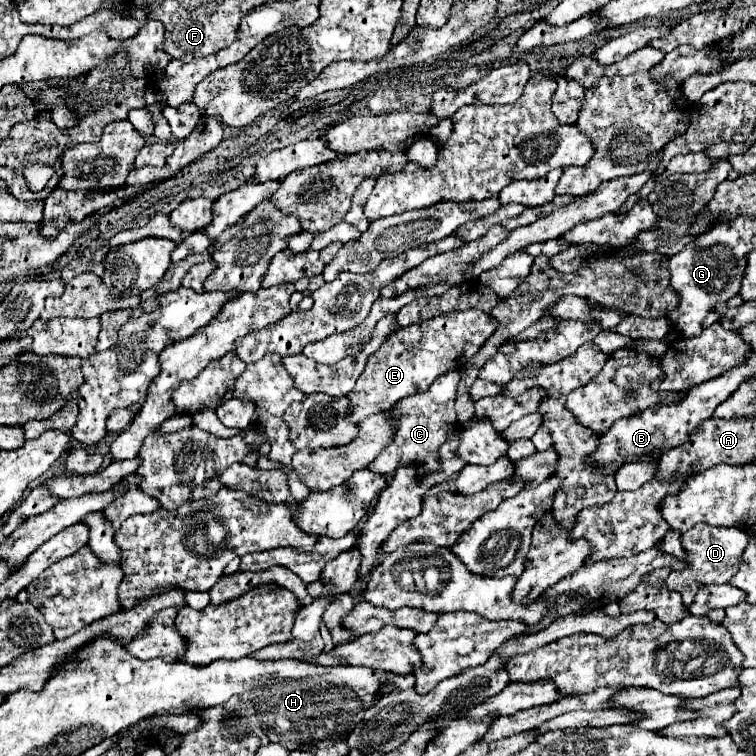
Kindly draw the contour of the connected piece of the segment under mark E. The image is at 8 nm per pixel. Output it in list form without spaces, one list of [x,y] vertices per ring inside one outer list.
[[[468,309],[450,311],[390,335],[384,345],[368,359],[354,391],[348,393],[352,421],[360,421],[372,413],[388,411],[396,401],[426,391],[434,379],[448,373],[450,369],[460,369],[472,355],[476,355],[494,331],[496,319],[492,315]]]

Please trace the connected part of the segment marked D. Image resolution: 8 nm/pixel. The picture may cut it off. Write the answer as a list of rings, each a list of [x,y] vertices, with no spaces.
[[[708,523],[694,525],[690,531],[682,533],[681,543],[688,554],[688,569],[684,571],[672,571],[666,579],[668,589],[674,589],[682,595],[684,605],[692,605],[692,599],[696,597],[696,591],[700,585],[710,583],[728,583],[734,573],[740,567],[742,553],[748,545],[748,535],[742,529],[724,529],[724,527],[712,527]]]

